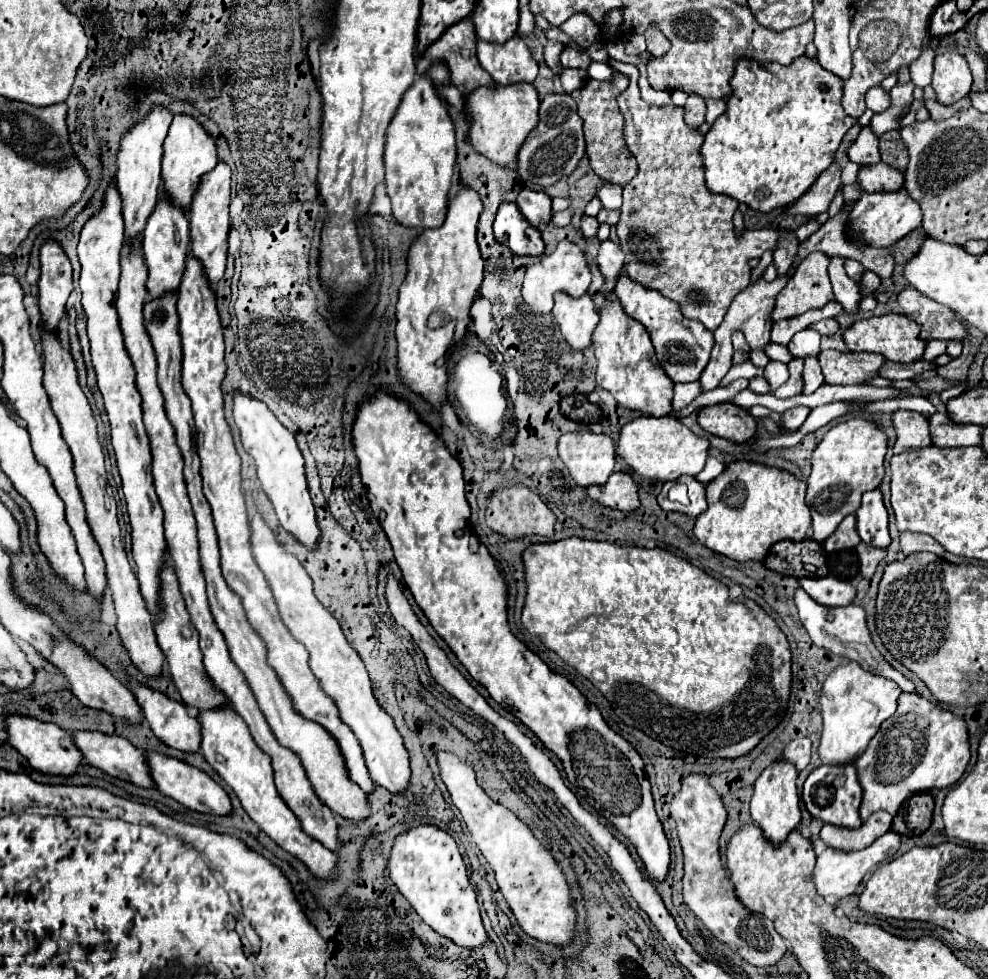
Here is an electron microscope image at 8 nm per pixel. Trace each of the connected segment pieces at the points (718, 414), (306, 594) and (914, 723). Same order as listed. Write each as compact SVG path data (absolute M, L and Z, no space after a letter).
M730 402L702 408L698 412L698 424L708 434L726 438L734 444L750 442L756 434L756 420L750 412Z
M254 514L250 518L250 544L252 554L260 570L264 572L270 590L274 594L274 600L278 604L278 612L290 634L302 642L310 654L310 668L314 676L320 680L322 690L334 700L340 720L350 726L350 730L360 740L360 746L364 750L366 768L372 776L372 780L386 788L392 794L402 794L410 786L410 766L408 766L408 752L402 744L402 736L398 734L392 718L380 708L372 694L370 676L364 668L364 662L360 660L358 652L348 644L348 640L342 634L342 628L338 620L316 600L312 592L312 580L306 574L304 566L286 552L278 542L274 532L266 526L260 514Z
M902 694L898 698L896 714L880 726L868 748L854 760L860 784L864 788L864 798L860 806L862 820L878 810L886 810L892 816L898 812L892 822L894 832L902 836L922 834L930 828L934 810L934 798L928 790L940 790L956 784L966 772L968 764L970 744L964 718L932 704L918 694Z

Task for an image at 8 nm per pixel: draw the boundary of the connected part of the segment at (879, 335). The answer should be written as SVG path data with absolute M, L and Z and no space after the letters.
M886 314L880 318L868 318L852 324L848 330L844 330L842 338L848 350L856 348L860 352L874 352L884 356L890 362L914 362L914 360L920 360L926 346L926 342L918 338L918 332L920 332L920 326L916 326L916 322L912 322L908 316Z

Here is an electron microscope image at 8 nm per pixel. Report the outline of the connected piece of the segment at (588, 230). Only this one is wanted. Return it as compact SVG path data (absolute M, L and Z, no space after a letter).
M582 216L582 234L586 236L586 238L594 238L596 236L596 232L598 232L598 220L596 218L592 218L592 216Z

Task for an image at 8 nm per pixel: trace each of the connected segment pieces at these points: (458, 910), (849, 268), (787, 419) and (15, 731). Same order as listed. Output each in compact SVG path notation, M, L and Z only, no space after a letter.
M418 826L406 834L400 834L394 842L390 856L390 878L412 904L416 914L440 936L446 936L454 944L474 950L482 948L488 940L482 926L474 888L468 880L466 864L454 838L436 826Z
M846 258L844 262L844 268L846 273L854 282L860 282L862 274L864 274L864 266L860 262L856 262L854 259Z
M798 406L798 408L786 410L786 412L782 414L782 418L784 418L784 428L786 428L786 430L798 430L798 428L804 424L804 420L808 418L808 414L810 414L810 408L806 408L806 406Z
M6 716L6 732L10 744L30 762L30 766L48 776L74 776L82 766L82 752L76 748L72 736L56 724L46 724L36 718Z

